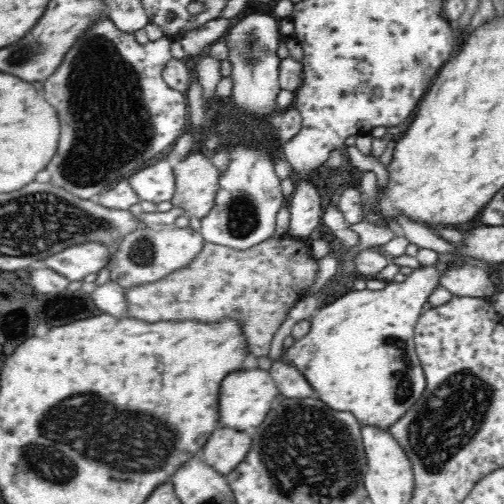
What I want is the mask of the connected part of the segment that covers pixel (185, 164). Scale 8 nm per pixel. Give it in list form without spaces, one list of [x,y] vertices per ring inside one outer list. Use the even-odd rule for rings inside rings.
[[[205,152],[189,154],[184,159],[173,164],[175,176],[175,192],[171,198],[172,206],[181,208],[188,218],[203,219],[215,205],[219,189],[220,172]]]

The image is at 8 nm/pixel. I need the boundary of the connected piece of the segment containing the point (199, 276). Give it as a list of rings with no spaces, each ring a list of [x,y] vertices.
[[[273,236],[268,240],[252,246],[251,249],[236,251],[232,248],[214,243],[204,243],[197,257],[185,269],[169,274],[155,283],[146,283],[141,287],[126,290],[129,314],[132,317],[155,323],[160,321],[196,321],[198,323],[221,323],[234,319],[246,337],[246,354],[255,358],[267,357],[270,354],[270,343],[274,334],[288,316],[290,308],[305,297],[308,286],[312,284],[318,272],[318,263],[310,255],[310,245],[306,241],[296,241],[290,237],[278,240]]]

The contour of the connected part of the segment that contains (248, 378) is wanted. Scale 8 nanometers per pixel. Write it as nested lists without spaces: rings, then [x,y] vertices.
[[[259,367],[251,370],[242,370],[240,372],[232,372],[224,378],[222,388],[220,388],[220,396],[218,396],[218,412],[220,412],[220,422],[222,426],[230,426],[236,430],[248,430],[250,426],[258,426],[262,424],[264,418],[270,408],[272,408],[272,400],[276,398],[279,390],[272,378],[272,375],[267,370]]]

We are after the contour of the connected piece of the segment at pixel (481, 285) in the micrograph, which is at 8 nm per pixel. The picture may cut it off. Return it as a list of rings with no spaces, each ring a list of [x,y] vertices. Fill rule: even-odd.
[[[458,263],[450,267],[441,276],[439,283],[453,296],[458,297],[490,299],[496,294],[494,282],[488,271],[468,263]]]

